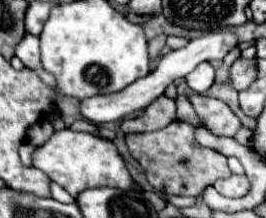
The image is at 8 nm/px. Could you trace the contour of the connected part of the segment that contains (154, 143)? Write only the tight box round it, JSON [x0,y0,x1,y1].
[127,122,231,196]

